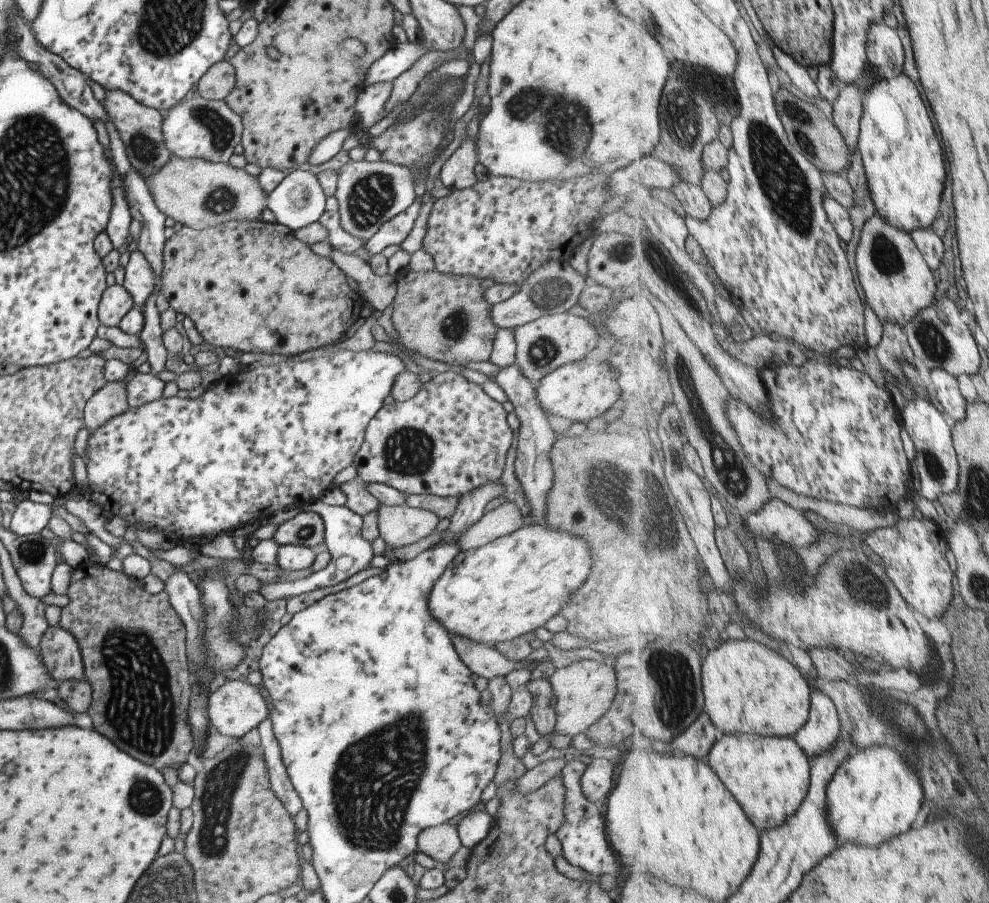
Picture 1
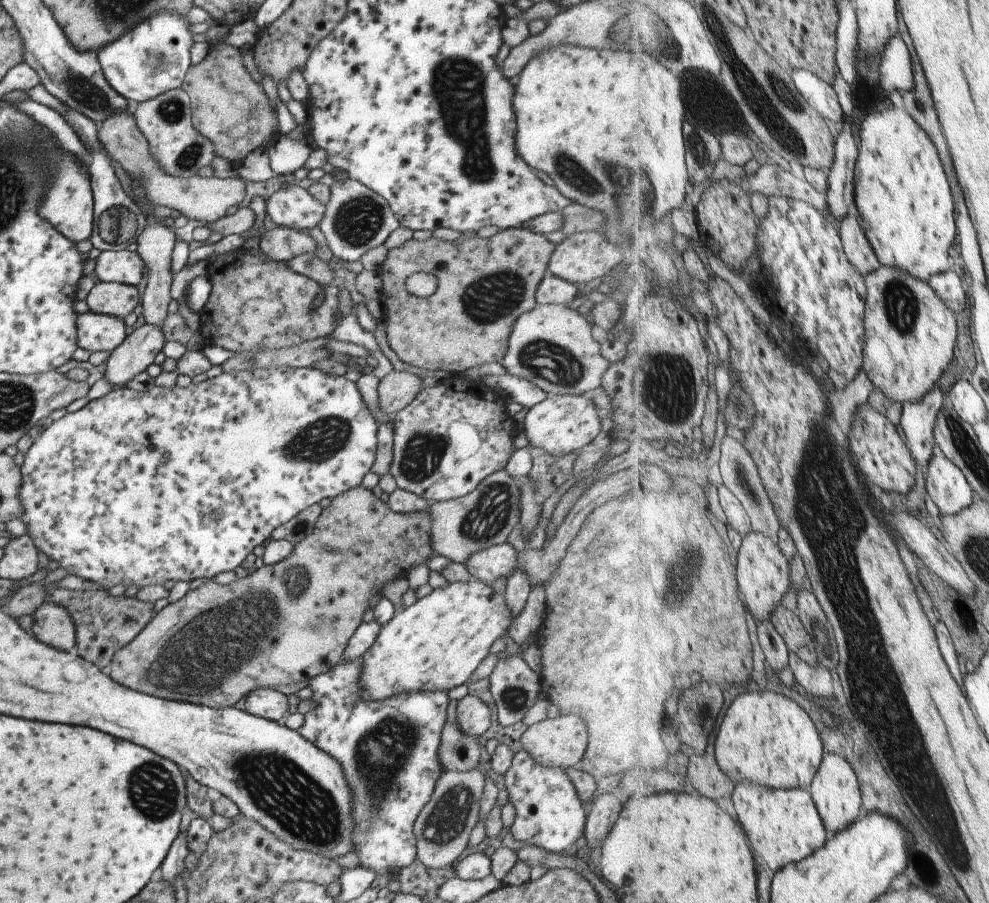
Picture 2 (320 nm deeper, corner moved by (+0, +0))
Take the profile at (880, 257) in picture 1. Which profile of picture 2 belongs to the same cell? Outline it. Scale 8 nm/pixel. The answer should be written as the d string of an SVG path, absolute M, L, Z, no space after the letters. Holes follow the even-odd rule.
M880 265L874 273L864 279L868 288L864 372L873 386L881 389L881 392L893 402L919 403L931 392L938 390L939 378L949 368L949 364L957 359L957 314L939 298L929 283L901 269Z

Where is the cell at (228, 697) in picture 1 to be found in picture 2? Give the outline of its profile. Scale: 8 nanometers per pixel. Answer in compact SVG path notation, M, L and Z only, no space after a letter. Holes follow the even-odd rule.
M261 687L248 692L239 706L250 715L277 722L287 712L287 698L271 687Z

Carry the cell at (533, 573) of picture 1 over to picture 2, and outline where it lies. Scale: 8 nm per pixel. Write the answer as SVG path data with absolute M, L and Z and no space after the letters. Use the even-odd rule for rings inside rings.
M472 578L468 583L451 583L442 590L432 590L412 605L395 612L387 624L381 625L373 643L360 656L360 698L382 701L402 693L420 693L451 690L466 684L471 673L487 656L489 646L503 631L509 630L510 612L504 603L504 594L491 593L490 585Z

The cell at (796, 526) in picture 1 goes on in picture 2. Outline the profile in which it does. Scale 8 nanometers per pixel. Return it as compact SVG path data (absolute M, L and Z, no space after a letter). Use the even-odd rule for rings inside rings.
M753 532L742 537L741 548L737 554L737 578L739 594L755 622L769 621L780 606L779 602L789 592L791 566L779 544L775 544L764 534Z

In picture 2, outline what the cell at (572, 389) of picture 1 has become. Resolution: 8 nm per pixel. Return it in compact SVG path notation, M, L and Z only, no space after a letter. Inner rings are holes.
M548 395L528 408L521 431L525 434L527 442L535 448L541 448L546 452L545 455L567 456L581 446L589 444L597 433L606 427L606 423L595 414L594 408L591 399L585 399L581 395Z

